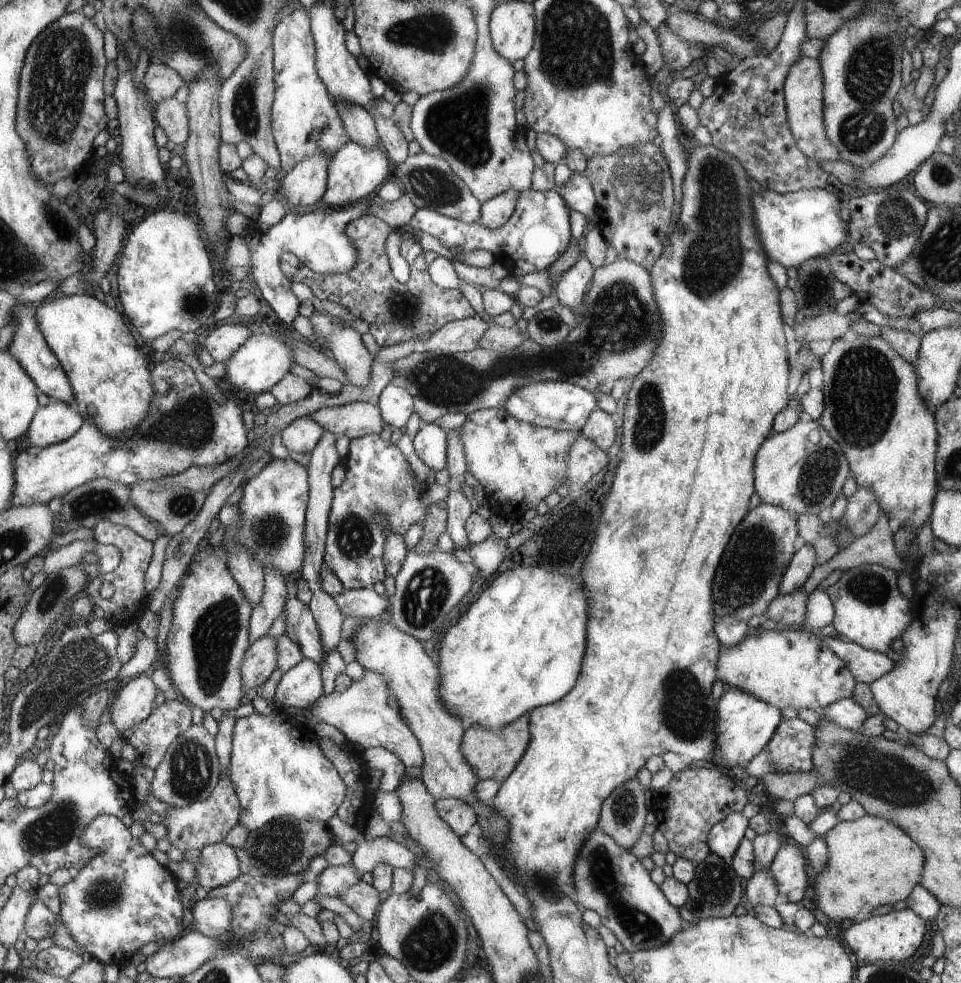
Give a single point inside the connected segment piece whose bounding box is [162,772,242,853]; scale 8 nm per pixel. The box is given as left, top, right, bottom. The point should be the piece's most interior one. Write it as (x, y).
(208, 822)

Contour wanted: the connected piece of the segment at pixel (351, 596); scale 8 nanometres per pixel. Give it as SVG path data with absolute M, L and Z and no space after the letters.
M372 587L342 592L337 604L344 616L356 619L382 618L388 615L390 599L386 594L377 593Z

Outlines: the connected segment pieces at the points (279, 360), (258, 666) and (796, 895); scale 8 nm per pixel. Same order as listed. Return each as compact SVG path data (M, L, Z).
M256 334L251 336L232 354L230 360L226 360L226 372L224 379L227 380L245 395L254 395L255 398L264 392L269 392L283 376L290 372L295 363L295 349L287 341L274 334Z
M263 636L255 639L248 647L247 656L243 662L243 686L250 692L258 691L277 668L277 662L276 638Z
M788 842L778 849L769 868L770 874L776 880L780 895L794 904L799 904L808 890L808 872L806 872L806 858L802 850Z

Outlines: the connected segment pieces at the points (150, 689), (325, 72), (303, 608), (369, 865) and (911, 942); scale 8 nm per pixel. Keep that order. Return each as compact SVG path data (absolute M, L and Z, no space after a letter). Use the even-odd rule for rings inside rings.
M147 674L130 680L117 692L117 696L108 709L111 713L111 723L120 733L135 729L155 710L155 698L158 687Z
M316 2L314 8L309 10L311 17L311 32L315 37L318 48L318 73L327 85L332 100L346 100L348 104L358 104L370 112L374 118L391 118L394 114L394 106L385 100L376 100L372 94L369 83L369 75L360 68L357 58L347 48L347 32L344 26L336 18L335 9L326 6L326 2Z
M296 597L288 598L282 616L286 636L300 644L306 658L320 665L324 659L323 637L310 605Z
M360 834L358 848L352 854L352 861L360 876L365 872L371 872L380 862L393 867L412 869L418 862L416 852L413 845L398 844L389 836L376 837L372 842L362 844L362 834Z
M910 909L892 910L884 915L870 915L856 924L843 929L844 940L856 954L859 963L878 963L892 961L893 963L906 962L922 944L926 922L919 914Z

